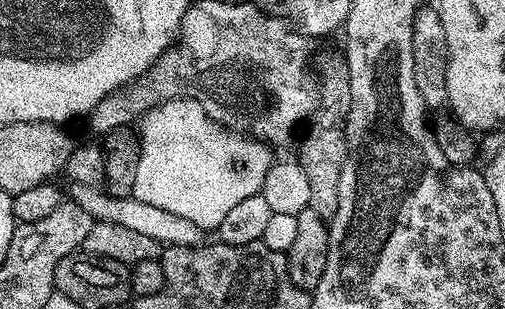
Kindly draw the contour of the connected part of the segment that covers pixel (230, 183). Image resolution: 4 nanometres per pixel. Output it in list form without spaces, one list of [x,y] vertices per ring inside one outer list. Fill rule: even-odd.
[[[185,98],[166,100],[141,117],[140,124],[142,132],[134,187],[134,197],[140,202],[168,210],[168,214],[178,214],[203,230],[216,230],[239,202],[261,193],[272,163],[271,149],[261,140],[252,140],[223,128],[206,113],[202,104]]]

